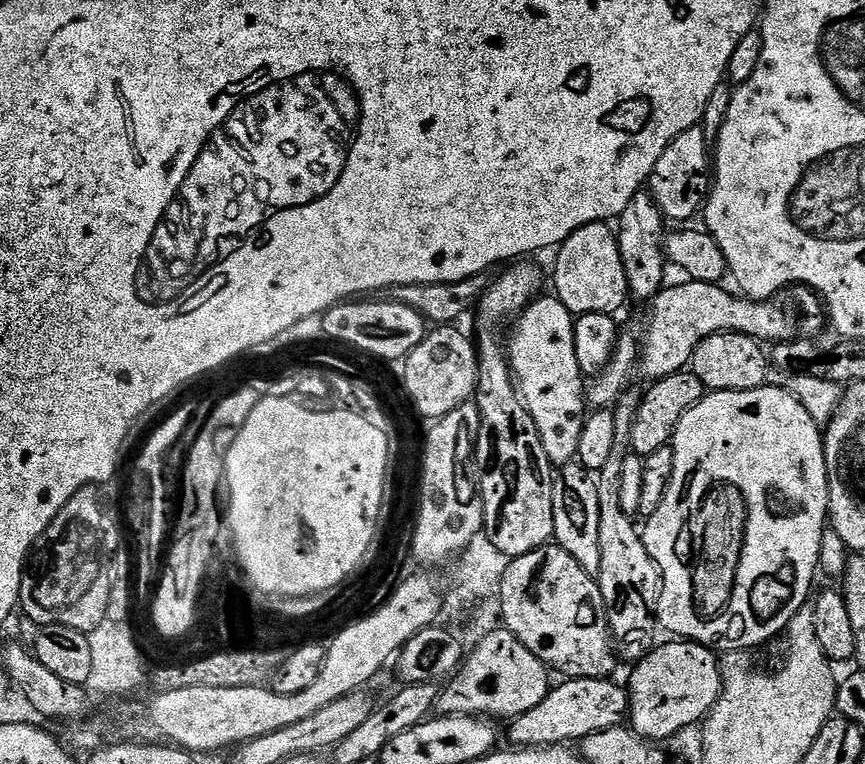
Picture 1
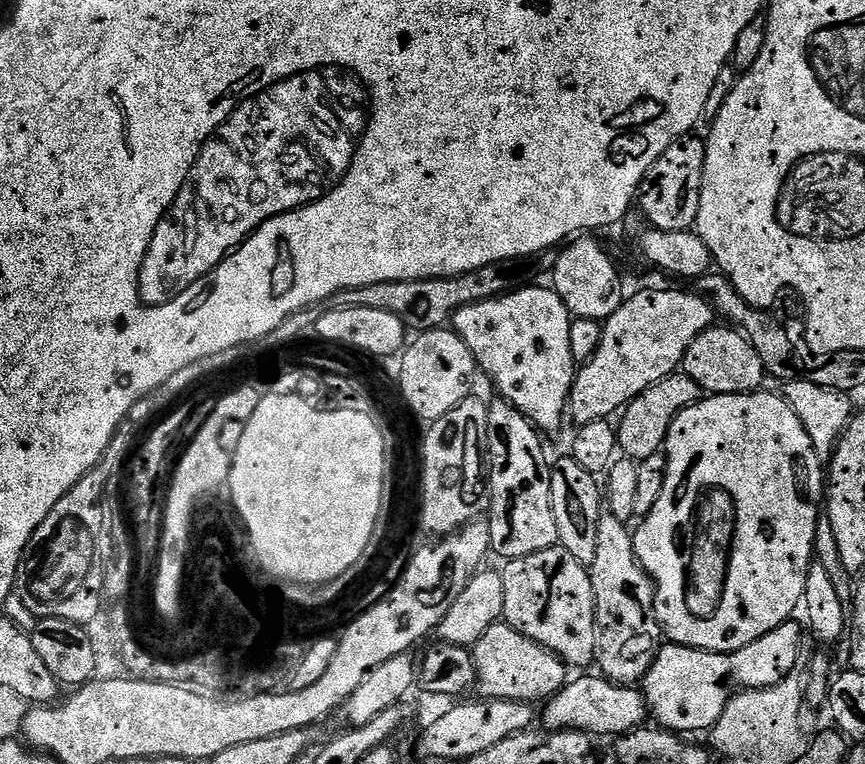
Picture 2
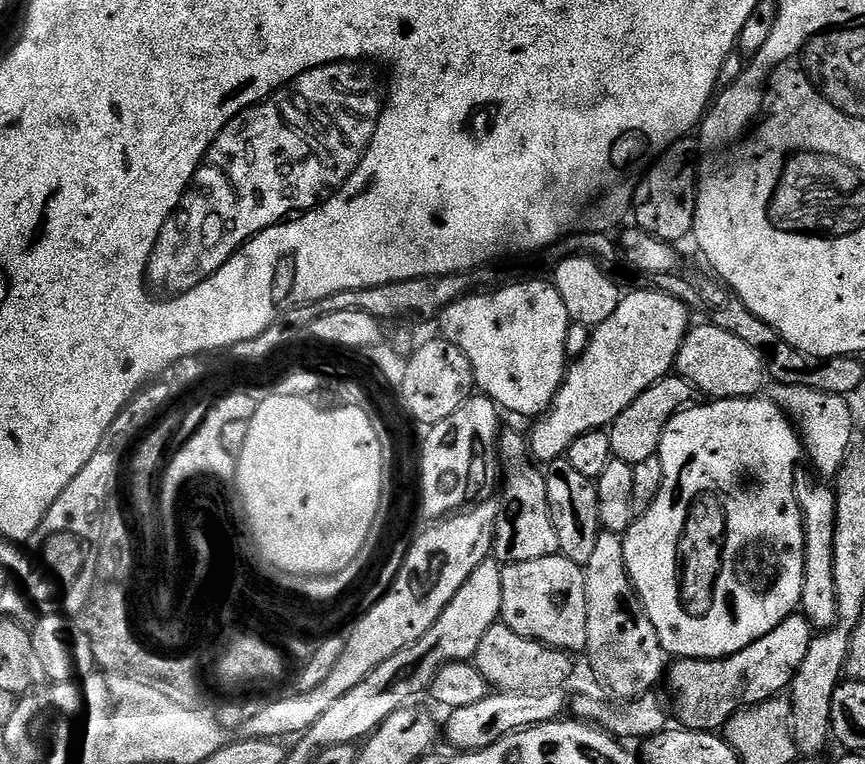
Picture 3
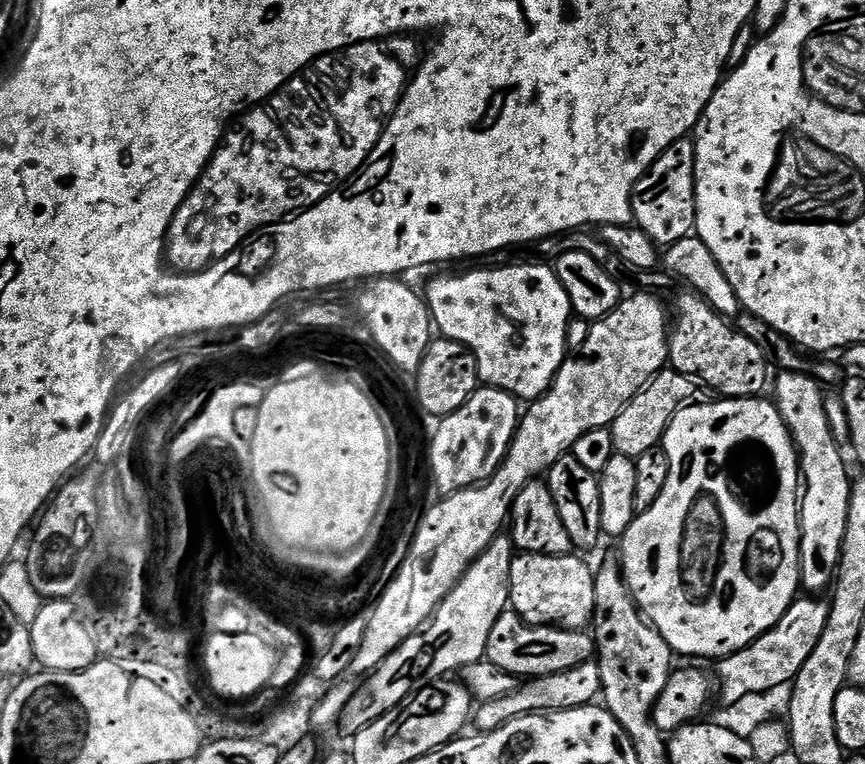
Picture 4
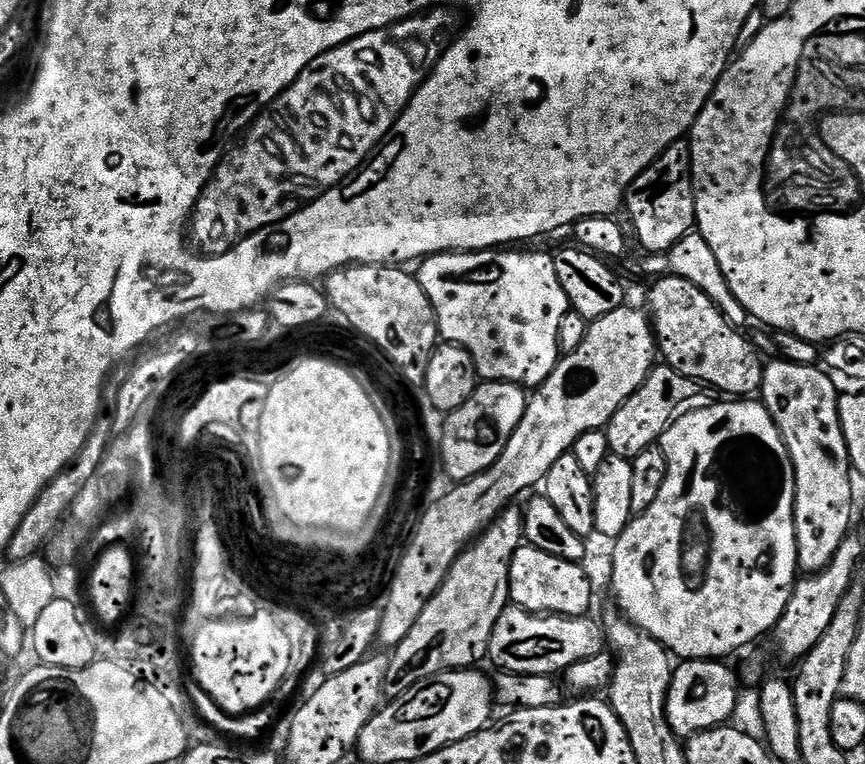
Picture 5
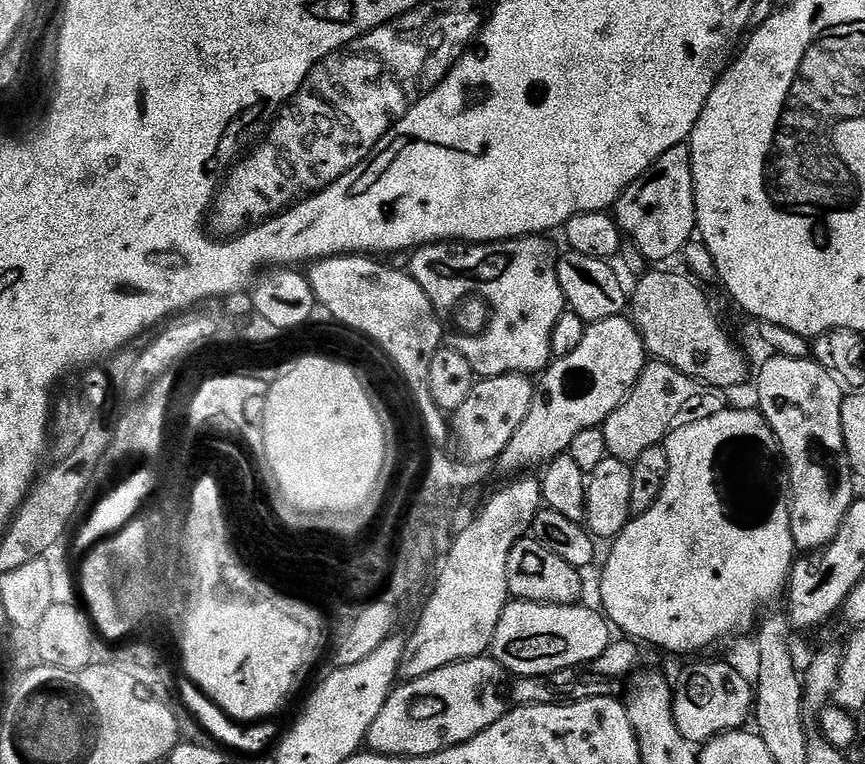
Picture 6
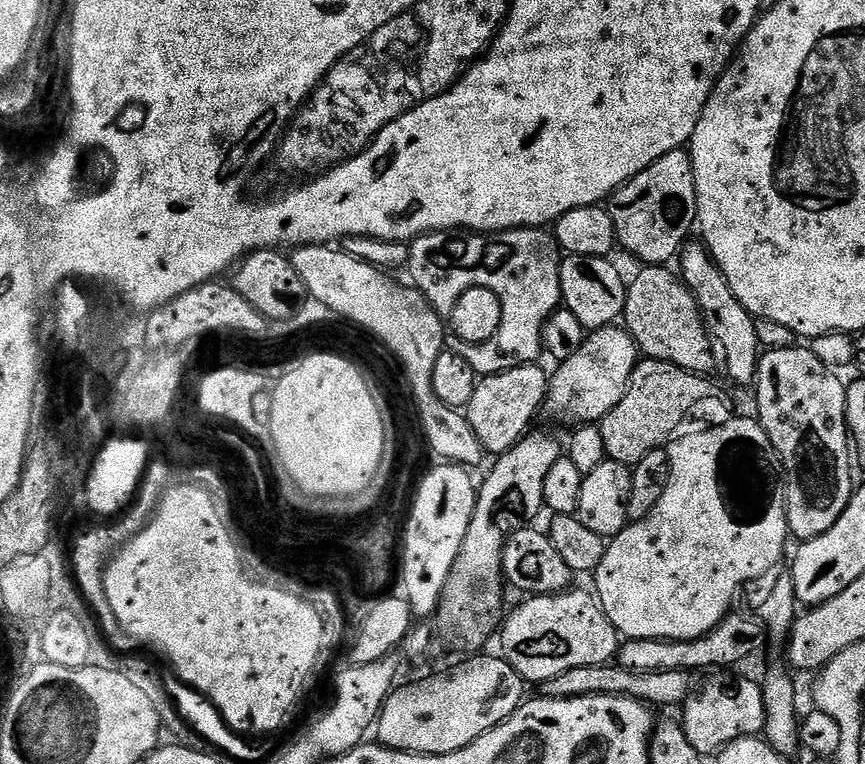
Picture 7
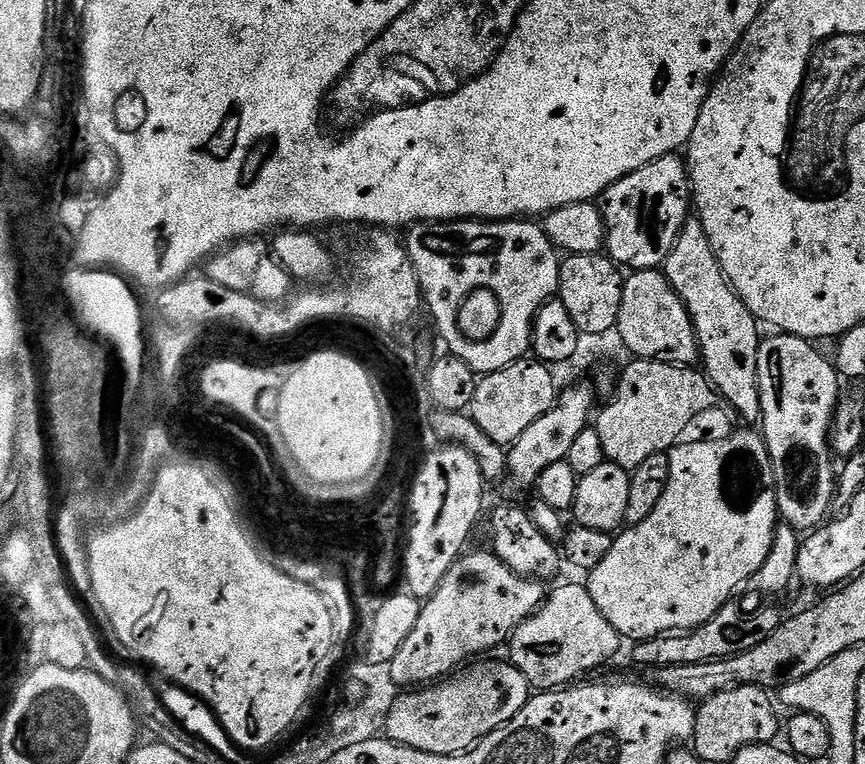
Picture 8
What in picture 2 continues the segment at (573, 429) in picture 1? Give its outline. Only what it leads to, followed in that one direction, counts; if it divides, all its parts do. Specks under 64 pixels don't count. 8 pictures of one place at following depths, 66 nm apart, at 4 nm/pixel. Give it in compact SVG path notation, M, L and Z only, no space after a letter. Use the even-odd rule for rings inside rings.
M519 288L458 309L450 324L474 354L483 375L485 372L496 383L500 391L497 393L528 417L541 433L556 432L564 416L566 420L566 405L572 399L572 384L578 371L578 362L570 350L570 326L574 317L555 288Z

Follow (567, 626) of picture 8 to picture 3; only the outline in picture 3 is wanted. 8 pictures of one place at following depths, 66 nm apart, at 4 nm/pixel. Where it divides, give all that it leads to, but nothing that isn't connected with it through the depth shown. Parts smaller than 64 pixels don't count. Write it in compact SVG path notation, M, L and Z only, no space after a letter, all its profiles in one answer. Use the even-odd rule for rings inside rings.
M503 622L486 630L478 653L478 667L484 679L497 689L506 692L524 692L528 688L560 686L572 672L573 657L562 648L554 648L541 640L518 634Z

